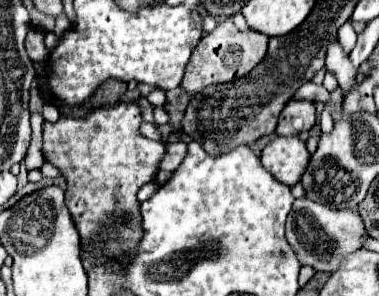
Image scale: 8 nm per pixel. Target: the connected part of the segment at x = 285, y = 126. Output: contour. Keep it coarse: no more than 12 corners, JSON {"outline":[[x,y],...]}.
{"outline":[[292,98],[276,134],[294,136],[316,124],[314,102]]}

